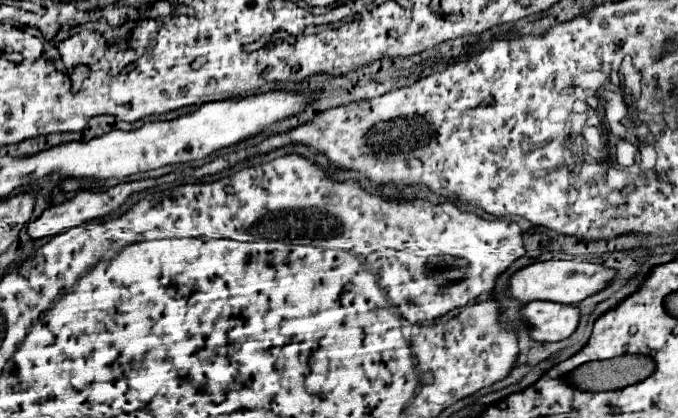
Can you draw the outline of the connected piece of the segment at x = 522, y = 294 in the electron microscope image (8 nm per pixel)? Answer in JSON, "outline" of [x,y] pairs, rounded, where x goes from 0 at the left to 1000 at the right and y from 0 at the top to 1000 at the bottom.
{"outline":[[[808,622],[764,646],[752,670],[752,708],[767,722],[814,718],[826,727],[855,727],[861,713],[891,694],[909,665],[909,646],[867,622]]]}

